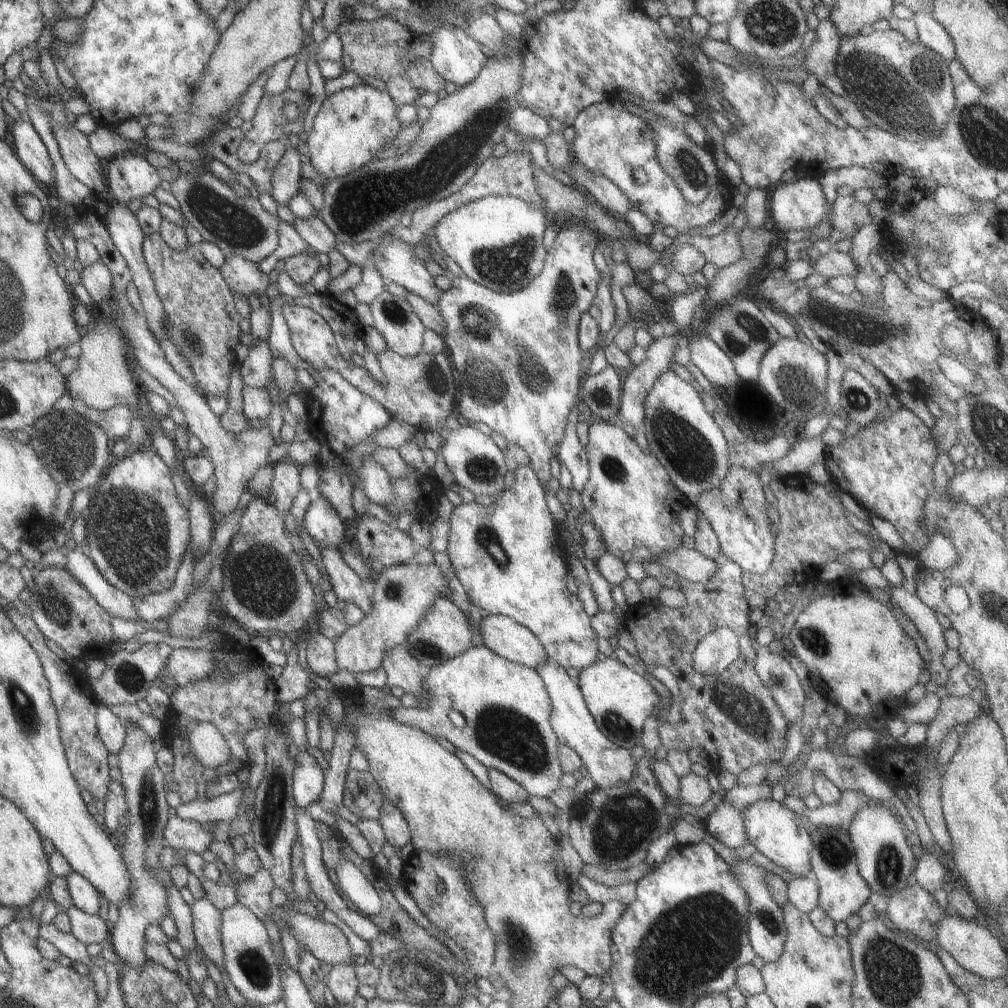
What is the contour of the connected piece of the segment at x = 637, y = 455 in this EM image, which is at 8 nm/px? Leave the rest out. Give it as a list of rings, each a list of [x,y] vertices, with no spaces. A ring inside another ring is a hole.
[[[600,420],[595,424],[591,424],[588,427],[588,436],[587,444],[584,447],[585,458],[588,465],[588,478],[585,482],[583,488],[578,493],[580,495],[580,509],[579,511],[584,511],[591,516],[591,522],[594,525],[595,529],[599,529],[601,534],[601,539],[605,547],[605,552],[610,553],[612,556],[615,556],[618,560],[621,560],[624,564],[631,562],[652,562],[655,556],[659,554],[665,554],[667,550],[673,550],[677,548],[681,543],[681,528],[677,526],[677,509],[680,504],[683,503],[682,495],[672,487],[671,480],[667,476],[666,472],[663,470],[663,466],[655,460],[655,456],[651,454],[650,451],[643,452],[639,446],[634,442],[633,438],[629,438],[624,430],[618,425],[610,424],[610,421]]]

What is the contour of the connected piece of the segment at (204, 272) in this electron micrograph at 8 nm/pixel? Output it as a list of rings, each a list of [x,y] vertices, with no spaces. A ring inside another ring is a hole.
[[[158,232],[142,236],[141,254],[144,264],[152,280],[153,290],[157,300],[161,302],[163,316],[165,316],[165,330],[169,342],[177,348],[177,352],[187,358],[189,368],[193,372],[194,388],[203,398],[213,396],[227,398],[230,373],[235,366],[233,347],[239,342],[240,327],[239,312],[235,309],[232,293],[223,281],[221,274],[213,268],[200,252],[198,244],[187,244],[183,250],[171,250],[159,237]]]

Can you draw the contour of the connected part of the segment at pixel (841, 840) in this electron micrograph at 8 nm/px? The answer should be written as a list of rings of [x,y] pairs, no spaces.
[[[815,826],[811,843],[809,869],[817,884],[817,904],[833,922],[844,922],[851,914],[856,914],[871,894],[865,880],[857,873],[852,843],[847,833],[823,826]]]

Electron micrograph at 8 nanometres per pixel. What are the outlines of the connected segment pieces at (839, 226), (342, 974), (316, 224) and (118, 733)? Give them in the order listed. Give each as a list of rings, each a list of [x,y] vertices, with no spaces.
[[[852,194],[835,197],[831,203],[829,220],[831,227],[843,232],[848,240],[861,226],[872,222],[866,206],[860,204]]]
[[[355,963],[333,964],[325,975],[328,998],[339,1004],[350,1004],[357,993],[358,983],[355,979]]]
[[[307,216],[305,219],[294,218],[291,227],[316,254],[329,252],[335,246],[335,242],[338,242],[335,236],[327,229],[327,226],[315,216]]]
[[[98,705],[95,717],[96,734],[107,753],[118,754],[122,748],[125,732],[123,723],[105,705]]]

